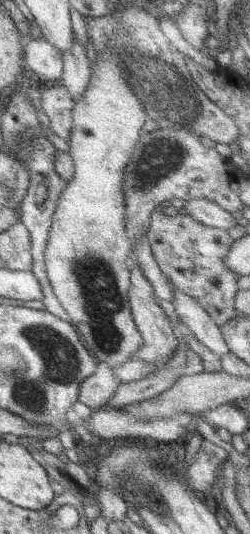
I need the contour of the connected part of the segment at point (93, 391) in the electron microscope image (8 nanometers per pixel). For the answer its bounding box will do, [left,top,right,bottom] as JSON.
[77,363,118,410]

